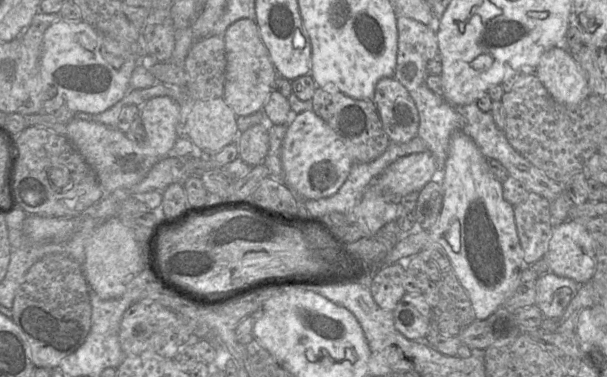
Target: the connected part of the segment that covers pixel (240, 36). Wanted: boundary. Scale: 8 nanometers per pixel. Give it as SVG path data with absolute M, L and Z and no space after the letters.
M239 19L226 29L223 38L227 66L222 98L237 116L261 111L272 92L271 84L276 69L261 39L256 22L251 19Z

